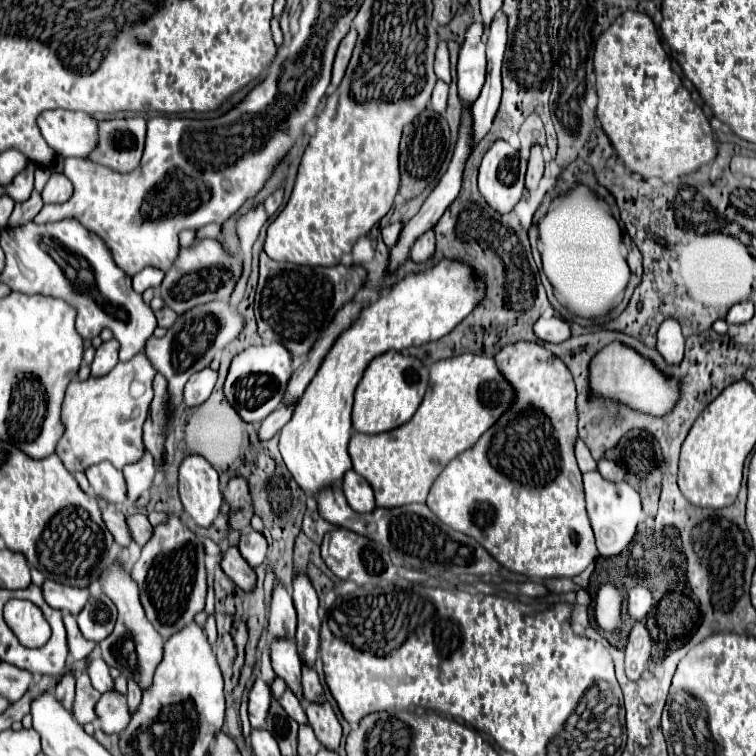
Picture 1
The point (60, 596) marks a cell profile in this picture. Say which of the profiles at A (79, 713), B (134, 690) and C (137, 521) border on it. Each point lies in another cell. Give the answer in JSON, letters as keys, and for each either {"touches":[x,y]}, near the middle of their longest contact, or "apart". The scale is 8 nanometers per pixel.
{"A":"apart","B":"apart","C":"apart"}

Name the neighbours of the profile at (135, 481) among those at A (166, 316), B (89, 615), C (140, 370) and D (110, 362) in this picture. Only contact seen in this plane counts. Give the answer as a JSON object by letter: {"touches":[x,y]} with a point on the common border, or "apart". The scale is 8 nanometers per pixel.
{"A":"apart","B":"apart","C":{"touches":[135,461]},"D":"apart"}

